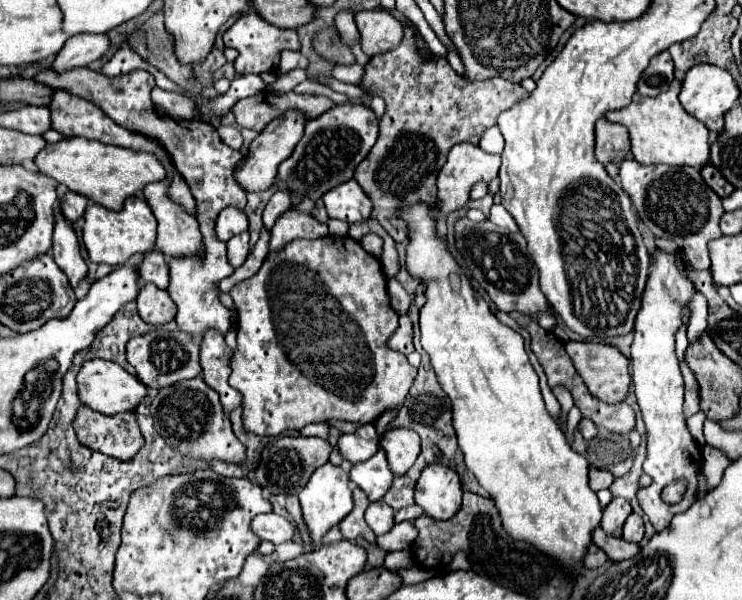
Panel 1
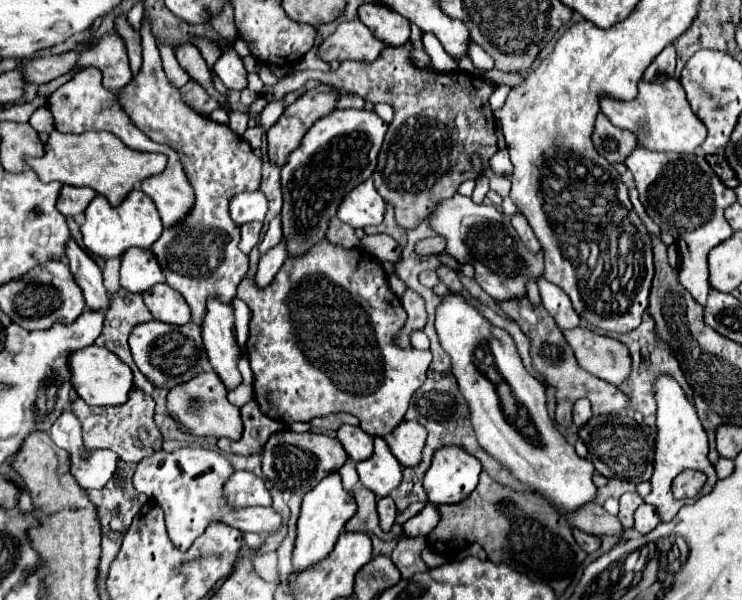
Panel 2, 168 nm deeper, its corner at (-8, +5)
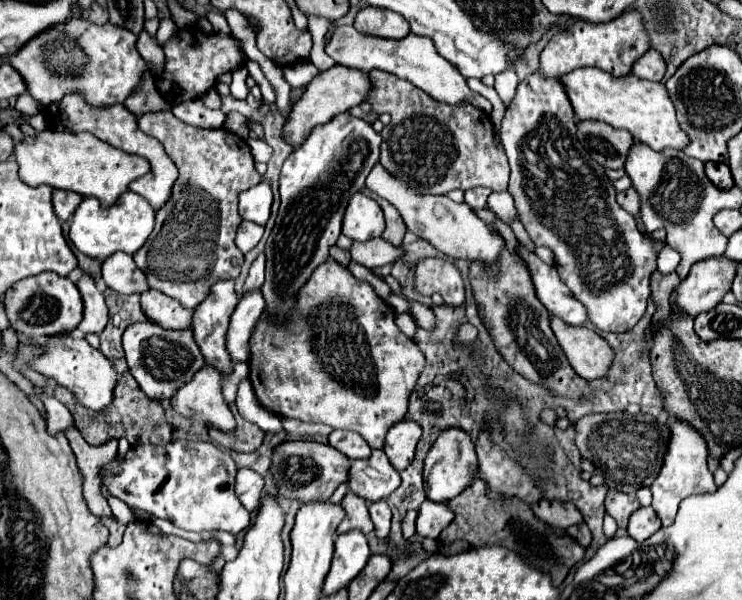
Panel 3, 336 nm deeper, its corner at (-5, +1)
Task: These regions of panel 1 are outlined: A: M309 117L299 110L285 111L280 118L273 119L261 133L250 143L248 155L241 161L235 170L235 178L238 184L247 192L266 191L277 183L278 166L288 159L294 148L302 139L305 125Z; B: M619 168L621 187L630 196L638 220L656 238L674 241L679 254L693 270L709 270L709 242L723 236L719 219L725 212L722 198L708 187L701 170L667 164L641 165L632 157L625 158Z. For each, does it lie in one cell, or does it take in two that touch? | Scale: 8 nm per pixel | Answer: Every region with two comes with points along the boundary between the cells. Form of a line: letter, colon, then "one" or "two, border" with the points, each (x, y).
A: one
B: one

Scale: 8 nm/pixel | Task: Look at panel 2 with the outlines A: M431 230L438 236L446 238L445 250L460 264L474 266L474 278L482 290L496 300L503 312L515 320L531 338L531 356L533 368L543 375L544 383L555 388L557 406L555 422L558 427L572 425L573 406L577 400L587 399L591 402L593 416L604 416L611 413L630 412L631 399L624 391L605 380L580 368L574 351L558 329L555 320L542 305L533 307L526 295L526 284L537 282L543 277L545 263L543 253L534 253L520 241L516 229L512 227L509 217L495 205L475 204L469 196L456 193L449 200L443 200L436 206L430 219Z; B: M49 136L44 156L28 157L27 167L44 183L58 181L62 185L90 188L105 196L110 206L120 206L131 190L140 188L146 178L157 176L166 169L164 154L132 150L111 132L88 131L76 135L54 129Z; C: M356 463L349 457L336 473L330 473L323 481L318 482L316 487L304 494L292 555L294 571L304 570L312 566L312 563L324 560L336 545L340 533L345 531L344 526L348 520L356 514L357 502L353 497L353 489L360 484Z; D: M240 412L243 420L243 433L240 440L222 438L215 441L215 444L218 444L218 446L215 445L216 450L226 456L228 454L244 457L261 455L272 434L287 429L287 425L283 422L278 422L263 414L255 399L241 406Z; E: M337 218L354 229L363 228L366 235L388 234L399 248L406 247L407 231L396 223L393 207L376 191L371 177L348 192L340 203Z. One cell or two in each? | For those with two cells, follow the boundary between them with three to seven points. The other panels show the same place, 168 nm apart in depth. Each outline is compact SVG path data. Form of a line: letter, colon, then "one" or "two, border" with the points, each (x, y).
A: two, border (526, 297), (509, 299), (499, 303)
B: one
C: two, border (338, 471), (341, 485), (346, 490), (352, 491)
D: one
E: two, border (387, 203), (381, 222), (377, 225), (367, 225), (363, 228)

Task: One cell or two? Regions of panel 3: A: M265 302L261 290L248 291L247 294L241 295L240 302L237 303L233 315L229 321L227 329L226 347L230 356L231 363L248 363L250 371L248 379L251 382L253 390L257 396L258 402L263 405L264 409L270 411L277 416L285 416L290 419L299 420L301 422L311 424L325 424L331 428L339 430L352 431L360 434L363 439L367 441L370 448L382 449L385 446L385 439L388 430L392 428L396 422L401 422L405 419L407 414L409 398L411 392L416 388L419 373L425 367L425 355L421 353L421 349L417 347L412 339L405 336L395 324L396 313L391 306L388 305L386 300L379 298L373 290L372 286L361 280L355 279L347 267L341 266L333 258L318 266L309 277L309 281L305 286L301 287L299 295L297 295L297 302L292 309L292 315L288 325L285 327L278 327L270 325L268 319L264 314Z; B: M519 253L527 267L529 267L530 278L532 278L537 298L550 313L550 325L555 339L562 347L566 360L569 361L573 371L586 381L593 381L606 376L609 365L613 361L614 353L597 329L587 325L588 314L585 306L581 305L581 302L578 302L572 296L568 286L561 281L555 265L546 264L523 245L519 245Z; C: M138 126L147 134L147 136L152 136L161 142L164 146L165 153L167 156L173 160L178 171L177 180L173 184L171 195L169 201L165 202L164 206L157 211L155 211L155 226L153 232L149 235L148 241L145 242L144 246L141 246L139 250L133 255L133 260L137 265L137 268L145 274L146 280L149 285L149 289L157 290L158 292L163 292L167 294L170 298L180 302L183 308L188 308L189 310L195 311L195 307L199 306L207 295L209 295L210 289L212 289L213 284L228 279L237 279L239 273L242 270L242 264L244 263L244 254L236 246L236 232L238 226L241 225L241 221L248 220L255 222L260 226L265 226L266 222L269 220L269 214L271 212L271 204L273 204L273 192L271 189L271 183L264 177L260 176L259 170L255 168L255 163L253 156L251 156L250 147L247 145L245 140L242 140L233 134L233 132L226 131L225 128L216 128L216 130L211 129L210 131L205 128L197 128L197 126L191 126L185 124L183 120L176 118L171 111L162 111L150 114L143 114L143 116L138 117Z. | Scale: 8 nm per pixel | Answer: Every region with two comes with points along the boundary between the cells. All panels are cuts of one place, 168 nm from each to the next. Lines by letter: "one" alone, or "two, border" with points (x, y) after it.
A: two, border (263, 314), (259, 317), (249, 339), (250, 356), (247, 360), (248, 362)
B: two, border (550, 315), (554, 314), (571, 325), (586, 325)
C: two, border (262, 177), (259, 183), (249, 187), (238, 197), (237, 208), (242, 220)

